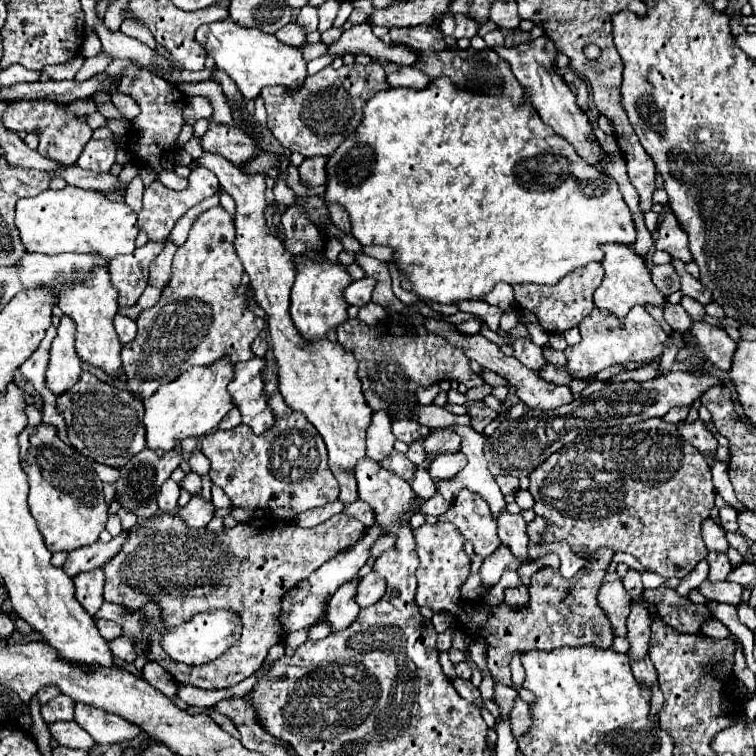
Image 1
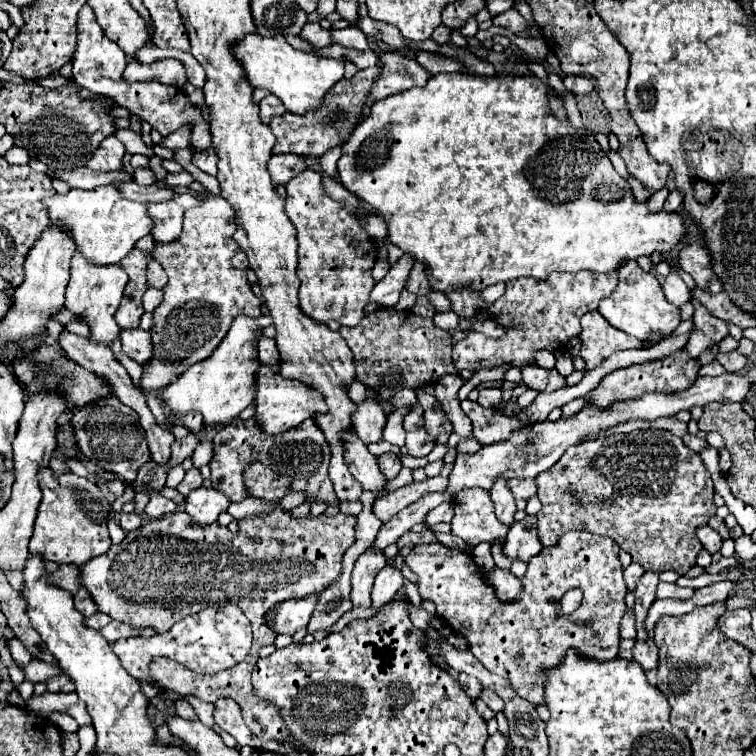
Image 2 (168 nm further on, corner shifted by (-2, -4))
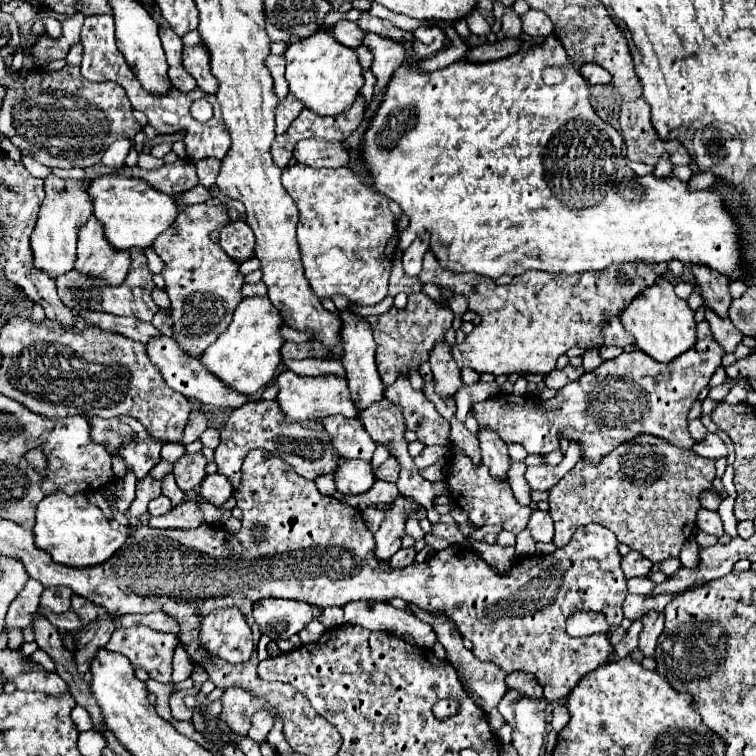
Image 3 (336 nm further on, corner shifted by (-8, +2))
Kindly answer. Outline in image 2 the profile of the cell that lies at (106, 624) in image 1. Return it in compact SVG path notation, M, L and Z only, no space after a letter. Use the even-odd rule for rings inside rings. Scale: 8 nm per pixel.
M112 620L108 626L100 628L100 634L108 640L108 642L116 642L120 638L128 638L128 636L154 636L154 630L134 630L128 624L116 622Z

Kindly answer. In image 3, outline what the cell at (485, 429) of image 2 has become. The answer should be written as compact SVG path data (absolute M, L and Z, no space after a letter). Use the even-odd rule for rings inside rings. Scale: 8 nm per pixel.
M704 320L698 324L696 346L668 364L660 364L640 350L622 352L618 358L606 360L596 370L586 372L580 380L558 390L552 400L538 400L536 396L508 396L508 400L506 400L504 396L498 396L498 398L488 398L484 402L476 402L472 406L472 410L474 410L476 420L482 426L488 426L494 432L498 432L506 444L522 444L528 454L538 454L538 456L554 452L560 446L560 438L580 444L582 460L594 462L594 464L600 462L600 458L608 456L616 446L620 446L640 434L652 434L652 436L664 438L666 442L672 442L672 446L692 448L694 440L690 438L690 432L686 426L688 424L688 420L686 420L688 410L692 408L700 390L704 386L708 386L708 382L710 382L712 374L716 372L716 368L720 366L724 354L726 352L714 340L712 330L710 330L708 322Z

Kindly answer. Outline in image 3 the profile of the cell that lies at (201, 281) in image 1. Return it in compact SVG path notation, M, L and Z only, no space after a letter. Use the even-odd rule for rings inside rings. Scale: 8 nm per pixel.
M194 204L180 212L176 222L152 244L154 252L164 260L162 276L172 300L170 316L174 320L174 340L192 358L200 358L202 352L216 342L228 328L236 306L242 302L240 288L244 276L238 272L238 264L208 236L212 230L220 232L228 220L226 206Z

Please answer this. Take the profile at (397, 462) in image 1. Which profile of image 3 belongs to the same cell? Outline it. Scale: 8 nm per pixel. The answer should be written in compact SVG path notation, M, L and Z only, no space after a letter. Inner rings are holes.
M388 458L382 466L378 466L378 468L374 470L374 476L376 476L378 480L396 482L396 478L398 478L398 470L400 470L400 466L396 464L396 458Z

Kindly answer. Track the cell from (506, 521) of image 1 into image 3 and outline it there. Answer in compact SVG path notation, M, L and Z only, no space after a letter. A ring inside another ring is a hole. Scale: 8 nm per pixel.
M480 426L478 430L478 442L482 450L482 464L490 468L490 474L498 480L506 480L506 472L510 466L508 446L500 440L500 436L494 430L488 430L486 426Z

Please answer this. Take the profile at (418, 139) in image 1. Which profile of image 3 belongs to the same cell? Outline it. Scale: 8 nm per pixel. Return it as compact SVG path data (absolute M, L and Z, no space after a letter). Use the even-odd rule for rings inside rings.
M552 34L548 36L540 46L518 52L514 56L496 60L496 62L468 62L460 60L454 62L442 70L436 72L420 72L416 68L400 66L396 74L392 76L384 100L378 108L378 114L374 116L370 128L366 130L364 136L364 150L362 150L362 164L372 172L374 186L380 194L386 198L398 202L402 212L410 218L410 224L404 232L400 232L400 242L398 248L406 250L416 236L424 234L426 230L432 232L430 240L430 250L436 256L442 256L446 268L452 272L474 272L482 274L488 278L498 278L502 274L518 276L524 274L526 270L544 270L544 272L564 272L564 274L576 274L576 272L586 272L586 270L602 270L608 268L610 264L622 264L622 262L648 262L648 264L658 264L658 262L670 262L670 260L680 260L680 262L690 262L690 264L702 264L708 266L726 278L730 282L736 282L738 278L744 280L746 272L742 270L742 244L740 244L740 230L738 224L722 200L722 194L718 194L714 188L706 190L690 190L688 182L678 180L676 176L666 176L666 178L656 178L654 174L648 176L636 176L632 168L626 164L626 154L624 154L624 138L622 134L612 128L608 122L598 118L590 106L590 92L584 76L570 64L564 48L560 46L560 40ZM548 64L562 64L566 66L566 78L558 86L546 86L542 82L542 70Z

